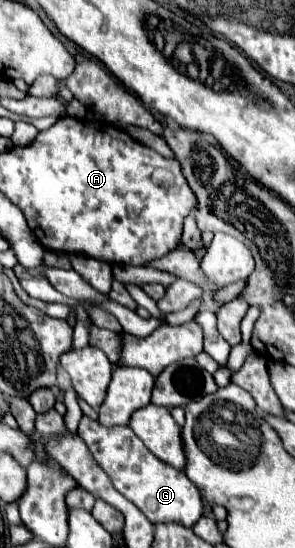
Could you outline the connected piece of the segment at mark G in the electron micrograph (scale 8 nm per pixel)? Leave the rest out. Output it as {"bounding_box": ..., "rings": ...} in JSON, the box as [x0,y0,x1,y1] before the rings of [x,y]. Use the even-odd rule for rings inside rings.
{"bounding_box":[78,417,204,527],"rings":[[[82,417],[78,435],[88,443],[94,461],[106,471],[114,489],[130,499],[150,523],[178,521],[184,527],[194,527],[204,515],[204,503],[198,487],[186,479],[184,471],[178,471],[158,457],[146,451],[144,443],[130,431],[130,427],[104,427],[98,421]]]}

